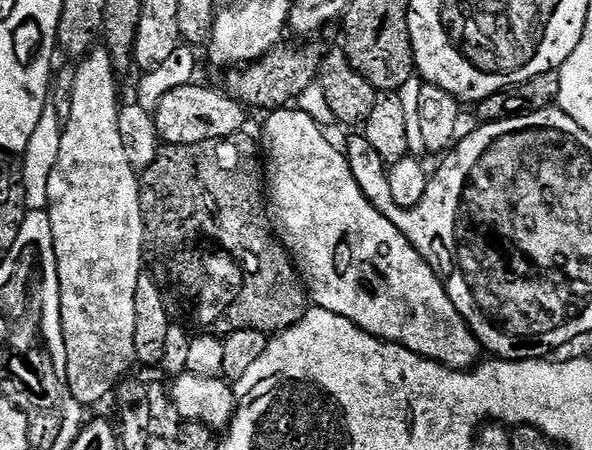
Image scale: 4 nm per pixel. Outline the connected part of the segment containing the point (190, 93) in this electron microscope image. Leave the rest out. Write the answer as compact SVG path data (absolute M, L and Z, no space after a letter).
M199 82L169 90L153 113L159 139L164 145L194 144L206 145L210 140L220 141L244 131L243 123L247 116L244 105L228 95L226 91L218 92L215 88L202 88Z

